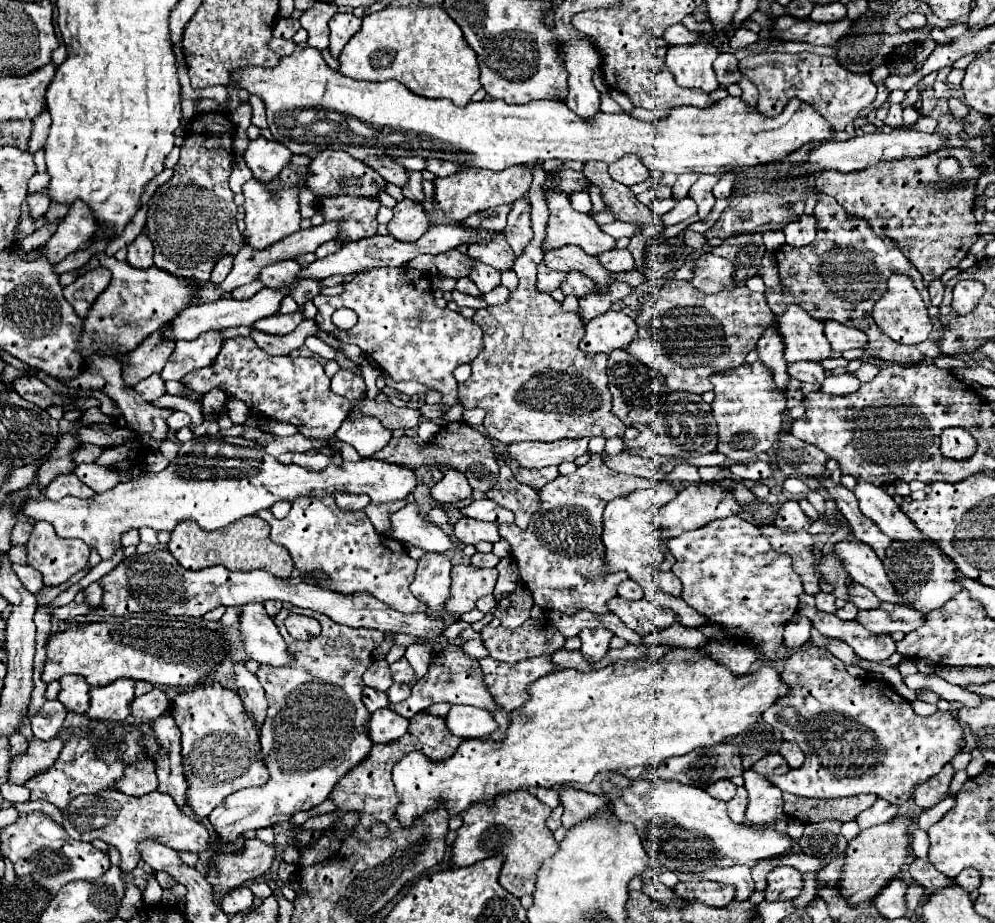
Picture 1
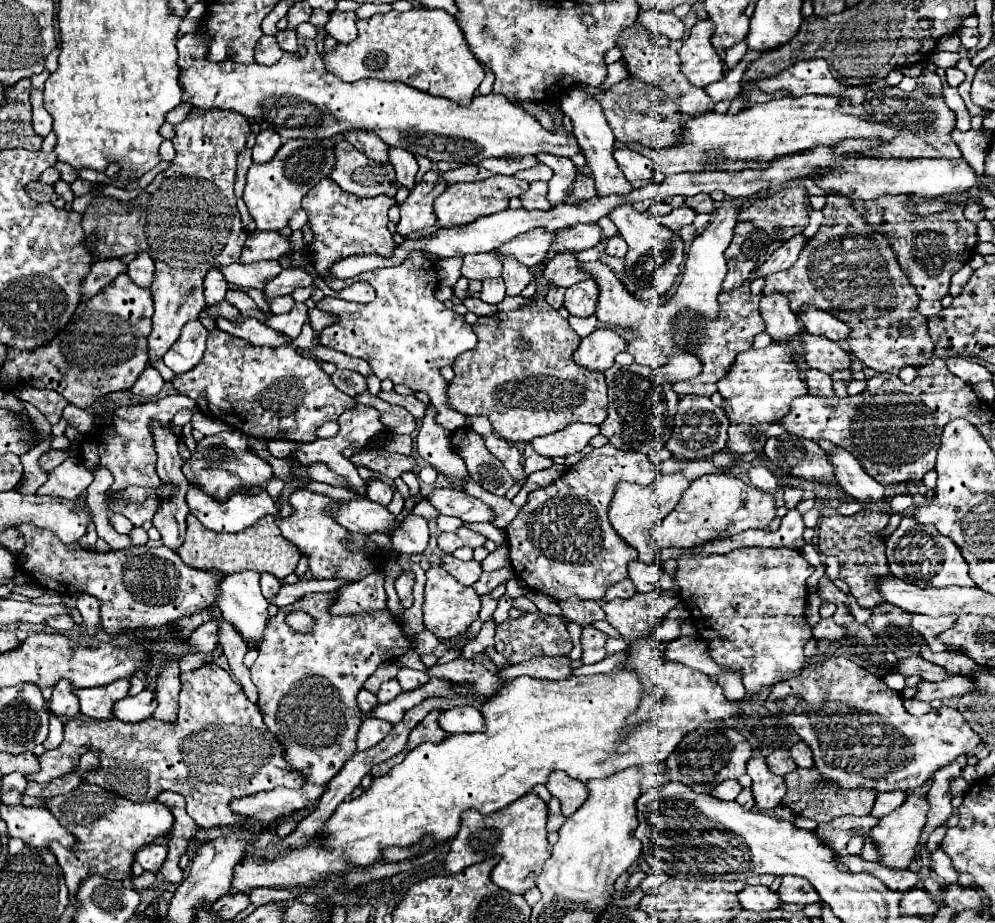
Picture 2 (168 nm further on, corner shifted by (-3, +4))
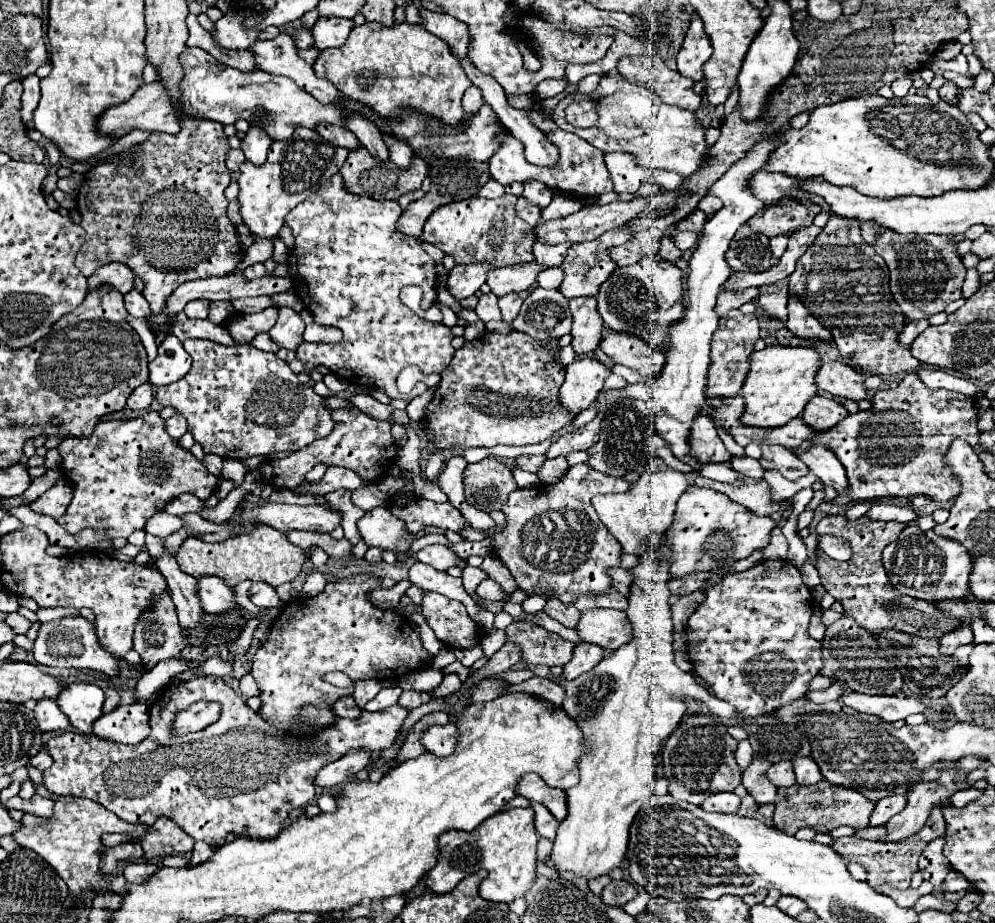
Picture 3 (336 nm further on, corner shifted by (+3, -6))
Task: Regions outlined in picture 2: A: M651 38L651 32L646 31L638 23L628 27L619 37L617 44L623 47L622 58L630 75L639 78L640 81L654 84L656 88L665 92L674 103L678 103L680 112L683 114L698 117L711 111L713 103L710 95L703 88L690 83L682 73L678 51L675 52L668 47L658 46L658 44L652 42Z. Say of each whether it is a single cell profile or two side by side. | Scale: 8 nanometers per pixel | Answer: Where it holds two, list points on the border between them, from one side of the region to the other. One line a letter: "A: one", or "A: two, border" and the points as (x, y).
A: one

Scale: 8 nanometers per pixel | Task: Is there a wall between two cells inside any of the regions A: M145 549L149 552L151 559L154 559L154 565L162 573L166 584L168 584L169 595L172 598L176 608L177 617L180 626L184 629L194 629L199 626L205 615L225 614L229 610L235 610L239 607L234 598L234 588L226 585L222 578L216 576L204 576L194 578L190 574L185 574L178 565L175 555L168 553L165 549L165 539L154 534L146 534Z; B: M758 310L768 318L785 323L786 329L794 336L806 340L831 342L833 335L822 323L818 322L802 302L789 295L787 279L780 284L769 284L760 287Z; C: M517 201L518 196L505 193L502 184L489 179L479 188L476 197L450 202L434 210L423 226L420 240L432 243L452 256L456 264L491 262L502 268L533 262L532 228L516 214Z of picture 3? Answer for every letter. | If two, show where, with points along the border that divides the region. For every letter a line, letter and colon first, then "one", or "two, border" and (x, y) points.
A: two, border (197, 579), (196, 588), (200, 605), (205, 614)
B: two, border (789, 295), (786, 305), (787, 319), (785, 322)
C: two, border (505, 193), (493, 198), (477, 196)

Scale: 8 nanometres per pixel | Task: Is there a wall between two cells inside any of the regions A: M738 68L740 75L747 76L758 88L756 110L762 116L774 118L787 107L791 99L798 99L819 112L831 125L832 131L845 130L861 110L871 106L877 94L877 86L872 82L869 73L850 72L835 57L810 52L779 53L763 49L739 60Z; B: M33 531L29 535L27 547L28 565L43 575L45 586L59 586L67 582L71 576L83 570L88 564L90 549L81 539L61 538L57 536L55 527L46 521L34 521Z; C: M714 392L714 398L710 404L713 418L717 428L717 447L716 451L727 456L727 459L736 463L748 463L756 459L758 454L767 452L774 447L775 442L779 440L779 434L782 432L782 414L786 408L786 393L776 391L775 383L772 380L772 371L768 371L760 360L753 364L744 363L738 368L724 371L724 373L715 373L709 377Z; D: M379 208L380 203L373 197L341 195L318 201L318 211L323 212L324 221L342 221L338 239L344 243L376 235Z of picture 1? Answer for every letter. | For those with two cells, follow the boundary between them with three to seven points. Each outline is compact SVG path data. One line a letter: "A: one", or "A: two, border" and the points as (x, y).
A: one
B: one
C: one
D: one

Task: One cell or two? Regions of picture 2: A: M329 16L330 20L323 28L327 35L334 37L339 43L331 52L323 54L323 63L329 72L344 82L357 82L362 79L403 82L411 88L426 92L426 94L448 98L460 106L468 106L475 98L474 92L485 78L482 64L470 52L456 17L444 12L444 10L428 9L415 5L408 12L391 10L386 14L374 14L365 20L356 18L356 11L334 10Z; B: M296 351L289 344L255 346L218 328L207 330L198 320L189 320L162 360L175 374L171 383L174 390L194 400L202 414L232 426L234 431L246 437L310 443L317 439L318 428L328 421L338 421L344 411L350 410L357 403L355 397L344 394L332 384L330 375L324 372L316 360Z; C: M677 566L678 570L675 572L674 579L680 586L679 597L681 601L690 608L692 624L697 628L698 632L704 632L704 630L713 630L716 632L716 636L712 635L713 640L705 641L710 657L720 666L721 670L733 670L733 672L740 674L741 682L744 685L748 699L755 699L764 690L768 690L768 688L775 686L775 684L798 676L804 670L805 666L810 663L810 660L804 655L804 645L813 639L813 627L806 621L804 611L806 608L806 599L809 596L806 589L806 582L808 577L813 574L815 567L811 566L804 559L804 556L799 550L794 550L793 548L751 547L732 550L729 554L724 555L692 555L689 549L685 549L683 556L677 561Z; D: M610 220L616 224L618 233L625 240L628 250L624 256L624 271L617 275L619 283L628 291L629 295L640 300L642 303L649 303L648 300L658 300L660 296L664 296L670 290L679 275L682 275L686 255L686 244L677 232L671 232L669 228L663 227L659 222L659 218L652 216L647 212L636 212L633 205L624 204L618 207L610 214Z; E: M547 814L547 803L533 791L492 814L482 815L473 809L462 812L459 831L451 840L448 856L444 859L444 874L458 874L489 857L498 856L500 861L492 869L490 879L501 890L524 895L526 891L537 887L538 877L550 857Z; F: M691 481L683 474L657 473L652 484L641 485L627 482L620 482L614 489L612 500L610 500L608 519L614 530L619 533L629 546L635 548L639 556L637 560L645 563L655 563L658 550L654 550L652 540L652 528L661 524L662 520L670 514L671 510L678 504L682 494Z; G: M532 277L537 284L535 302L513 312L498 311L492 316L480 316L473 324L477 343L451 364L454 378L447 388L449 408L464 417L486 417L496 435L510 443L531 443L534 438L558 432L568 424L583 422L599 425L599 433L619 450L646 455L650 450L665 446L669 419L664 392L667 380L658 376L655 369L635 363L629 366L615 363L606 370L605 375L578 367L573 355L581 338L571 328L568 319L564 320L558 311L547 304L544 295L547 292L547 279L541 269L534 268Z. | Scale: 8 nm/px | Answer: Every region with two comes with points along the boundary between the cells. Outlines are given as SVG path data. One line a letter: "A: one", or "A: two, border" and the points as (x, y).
A: two, border (358, 19), (356, 21), (356, 36), (348, 43), (339, 43)
B: two, border (209, 330), (205, 340), (205, 349), (201, 357), (187, 371), (175, 375)
C: one
D: one
E: one
F: one
G: two, border (605, 375), (607, 408), (605, 418), (600, 425)

